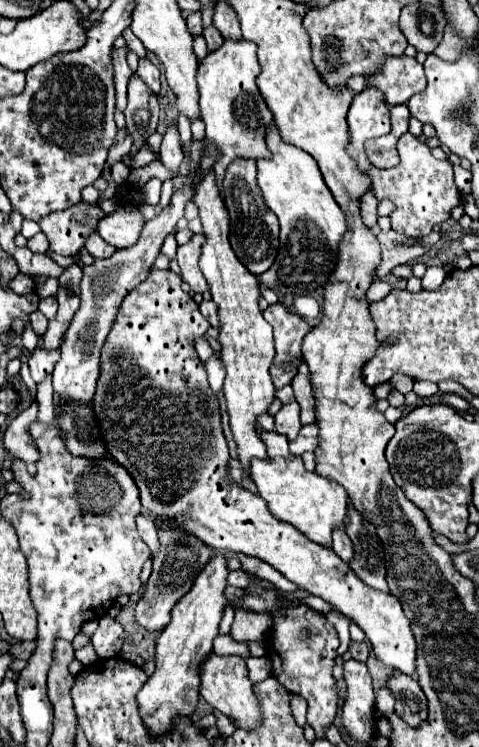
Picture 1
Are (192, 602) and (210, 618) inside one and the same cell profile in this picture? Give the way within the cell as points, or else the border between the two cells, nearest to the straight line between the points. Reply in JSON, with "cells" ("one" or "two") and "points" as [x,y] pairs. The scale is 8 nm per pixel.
{"cells":"one","points":[[203,608]]}

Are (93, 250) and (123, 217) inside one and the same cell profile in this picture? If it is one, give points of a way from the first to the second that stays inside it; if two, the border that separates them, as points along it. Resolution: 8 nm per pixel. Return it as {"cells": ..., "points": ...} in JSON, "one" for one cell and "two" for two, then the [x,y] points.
{"cells":"two","points":[[96,228],[97,231],[100,233],[100,236],[106,242],[108,242],[108,244],[115,246],[117,249]]}

